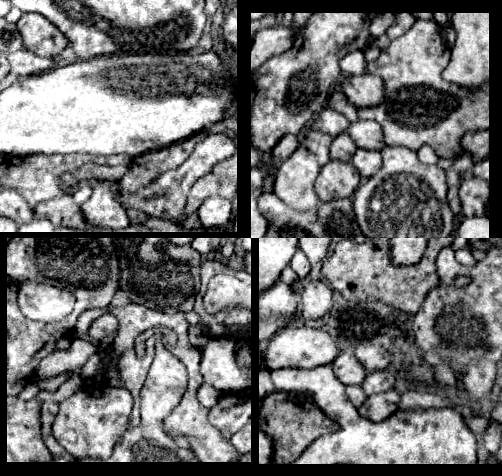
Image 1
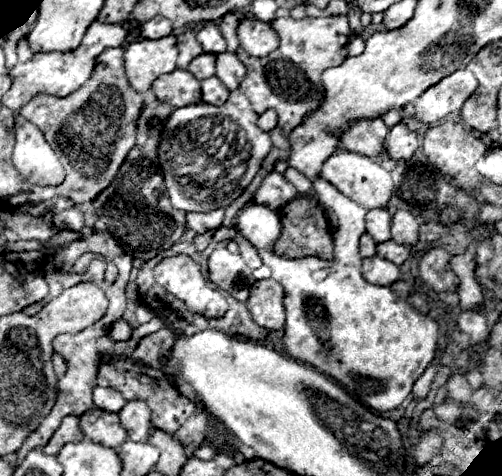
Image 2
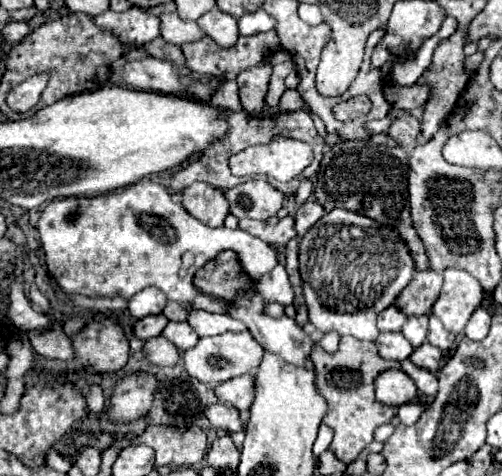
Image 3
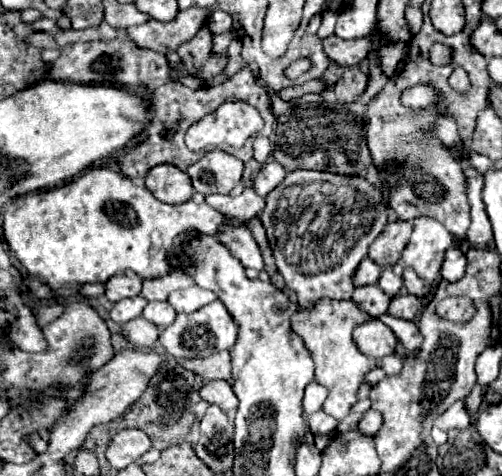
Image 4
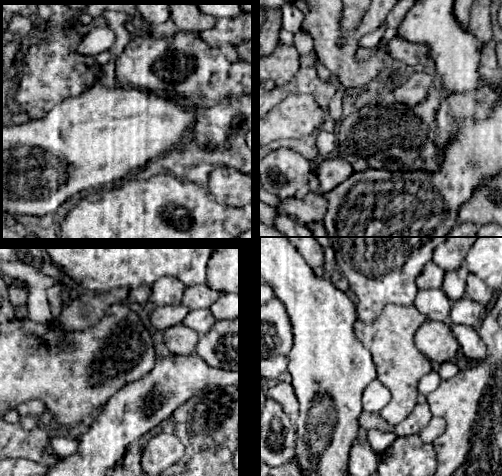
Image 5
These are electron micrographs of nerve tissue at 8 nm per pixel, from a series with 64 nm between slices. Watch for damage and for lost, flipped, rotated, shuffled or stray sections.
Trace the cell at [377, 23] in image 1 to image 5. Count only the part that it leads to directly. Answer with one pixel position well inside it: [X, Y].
[430, 434]

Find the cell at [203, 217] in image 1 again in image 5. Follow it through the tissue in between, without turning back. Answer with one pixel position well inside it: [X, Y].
[20, 25]

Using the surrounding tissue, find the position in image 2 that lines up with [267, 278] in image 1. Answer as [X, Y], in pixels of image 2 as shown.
[374, 100]

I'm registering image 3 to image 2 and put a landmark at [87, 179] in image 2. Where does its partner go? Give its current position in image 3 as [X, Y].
[421, 169]

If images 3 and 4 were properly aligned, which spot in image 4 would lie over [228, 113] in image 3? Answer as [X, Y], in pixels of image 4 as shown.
[176, 90]

